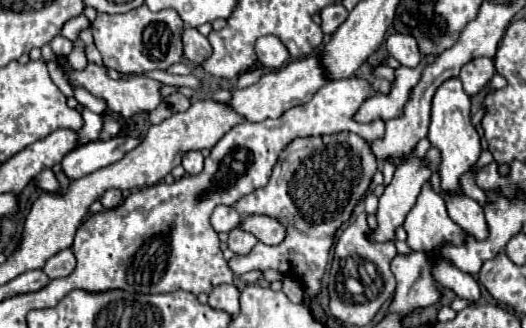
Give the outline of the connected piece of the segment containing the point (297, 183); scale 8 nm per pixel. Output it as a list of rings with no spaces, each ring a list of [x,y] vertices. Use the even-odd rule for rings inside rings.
[[[335,133],[335,135],[293,139],[281,151],[281,157],[279,157],[277,165],[273,167],[273,175],[271,175],[269,183],[265,187],[257,189],[255,193],[245,195],[241,201],[235,203],[235,209],[239,215],[267,215],[267,217],[281,221],[281,225],[285,225],[287,235],[279,245],[257,243],[249,255],[245,255],[245,257],[233,255],[233,259],[229,261],[231,271],[235,275],[241,275],[247,271],[265,271],[267,267],[277,269],[281,275],[293,277],[303,285],[303,291],[305,291],[303,303],[309,305],[311,299],[313,297],[317,299],[321,293],[321,279],[323,279],[325,269],[327,269],[329,251],[331,251],[331,245],[335,239],[335,231],[349,219],[355,205],[363,199],[363,195],[367,193],[367,189],[371,185],[375,171],[377,171],[377,159],[371,151],[371,145],[355,133]]]

